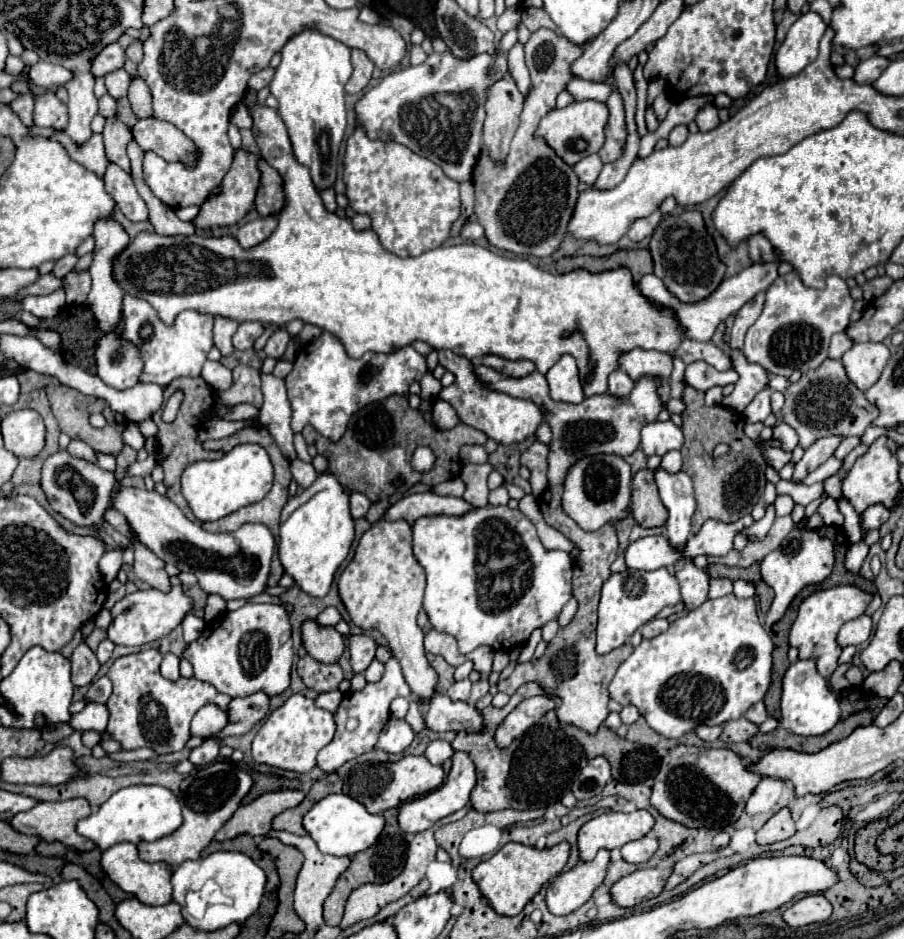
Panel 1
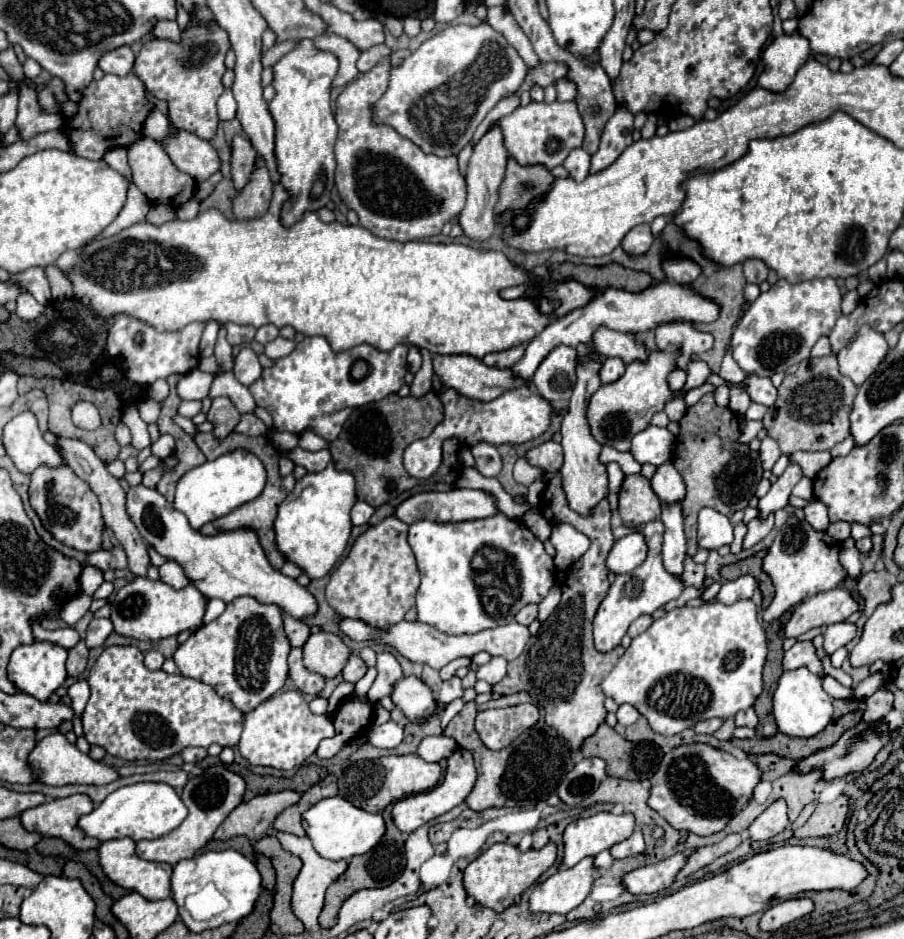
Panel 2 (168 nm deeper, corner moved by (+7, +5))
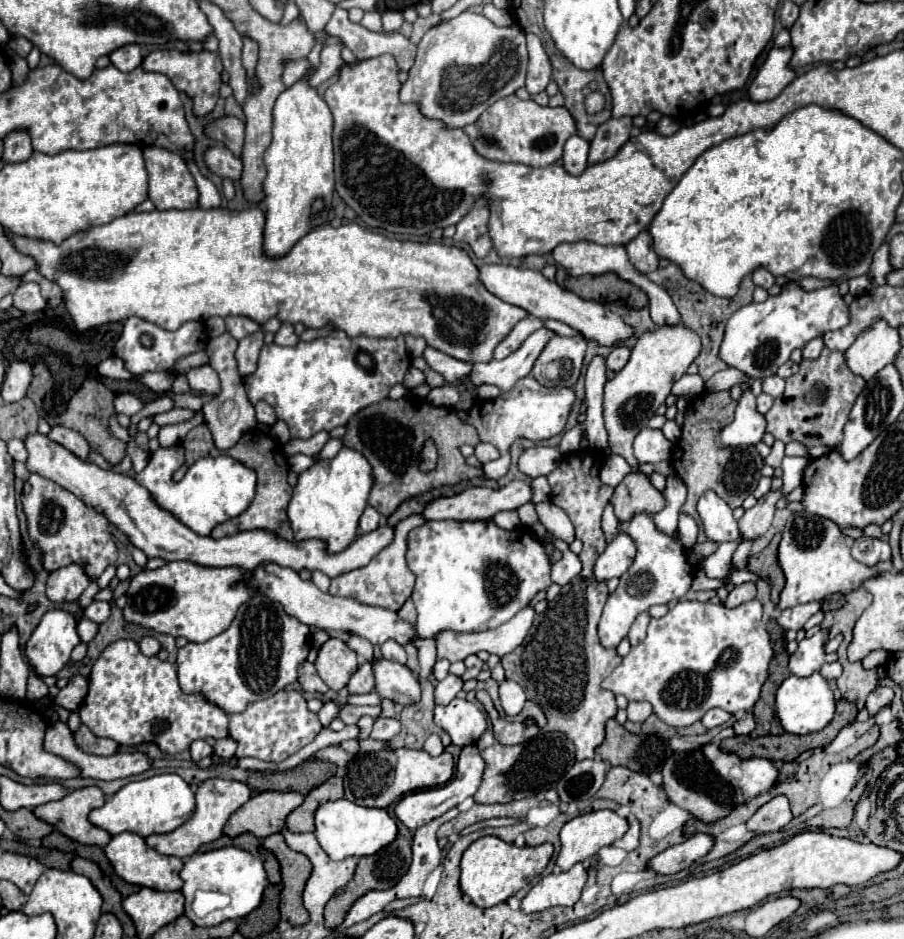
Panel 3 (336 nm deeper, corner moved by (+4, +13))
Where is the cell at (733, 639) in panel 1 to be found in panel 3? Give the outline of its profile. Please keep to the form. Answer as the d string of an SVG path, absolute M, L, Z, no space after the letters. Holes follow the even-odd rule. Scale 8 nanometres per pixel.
M757 599L741 603L733 609L721 603L713 605L701 601L679 601L665 617L649 621L647 637L623 657L621 665L613 669L601 687L615 695L621 693L629 701L649 701L653 705L653 713L671 727L693 725L713 707L721 707L727 713L753 709L773 657L771 639L761 623L761 615L763 607Z

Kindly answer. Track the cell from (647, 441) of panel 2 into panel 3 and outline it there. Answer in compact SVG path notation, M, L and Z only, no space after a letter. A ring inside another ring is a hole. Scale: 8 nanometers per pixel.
M645 427L637 433L633 449L639 463L659 463L671 457L673 443L663 435L661 429Z

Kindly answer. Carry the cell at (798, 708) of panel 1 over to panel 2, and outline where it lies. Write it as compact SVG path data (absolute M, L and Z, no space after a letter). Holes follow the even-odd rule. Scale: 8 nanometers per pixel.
M806 667L784 671L774 691L774 719L778 731L790 737L814 737L832 721L832 701L822 689L822 679Z

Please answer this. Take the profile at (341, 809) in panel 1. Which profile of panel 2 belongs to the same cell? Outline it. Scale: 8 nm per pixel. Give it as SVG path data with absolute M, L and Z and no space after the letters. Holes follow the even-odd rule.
M330 797L330 799L322 799L320 803L316 803L314 807L310 807L304 815L302 815L302 825L306 835L310 837L314 849L324 857L324 859L332 859L332 861L340 861L340 859L350 859L354 855L362 855L366 851L370 851L372 847L376 847L376 843L380 843L386 827L384 827L384 819L380 813L368 813L362 811L358 807L354 807L352 803L344 801L342 797Z

